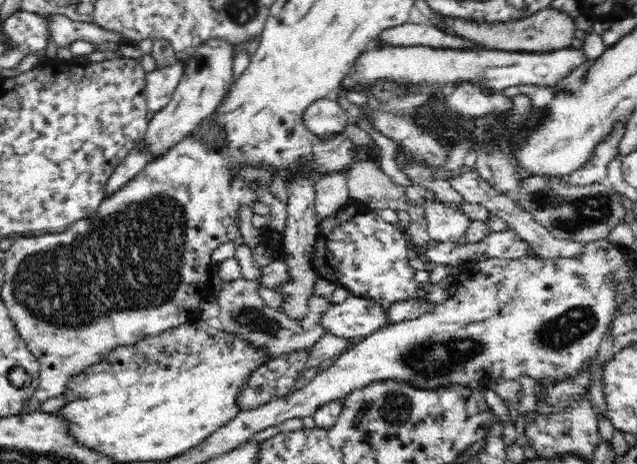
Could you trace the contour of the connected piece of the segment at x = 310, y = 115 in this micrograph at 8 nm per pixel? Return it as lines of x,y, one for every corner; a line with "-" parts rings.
332,96
318,100
303,112
305,125
319,136
343,133
345,126
351,123
348,113

